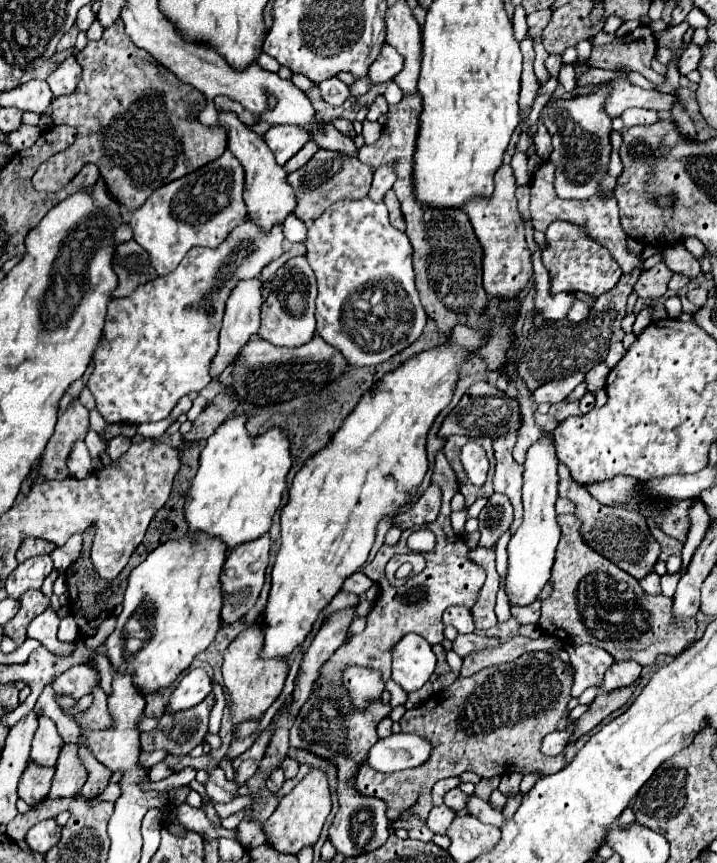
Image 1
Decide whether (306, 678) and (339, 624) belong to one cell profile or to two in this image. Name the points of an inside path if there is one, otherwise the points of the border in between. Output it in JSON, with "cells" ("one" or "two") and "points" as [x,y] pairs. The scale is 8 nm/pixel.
{"cells":"one","points":[[313,655]]}

